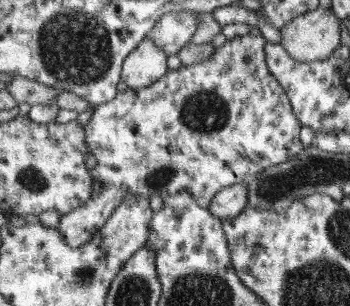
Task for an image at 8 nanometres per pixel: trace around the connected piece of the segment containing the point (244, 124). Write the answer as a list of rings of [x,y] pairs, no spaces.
[[[251,33],[227,39],[226,43],[215,48],[212,51],[212,55],[205,61],[192,63],[192,65],[188,66],[182,65],[176,70],[168,70],[158,81],[148,87],[137,90],[128,88],[124,92],[119,92],[118,97],[112,99],[112,101],[94,106],[89,120],[83,125],[89,154],[87,155],[87,168],[94,178],[100,181],[104,190],[96,197],[96,200],[87,202],[80,209],[72,211],[70,214],[61,215],[56,229],[62,235],[64,243],[68,243],[70,247],[78,247],[91,241],[96,234],[100,233],[107,220],[111,218],[111,214],[116,210],[120,200],[128,195],[141,195],[141,197],[149,199],[153,195],[160,195],[165,198],[188,193],[196,200],[196,203],[208,208],[216,195],[224,188],[229,188],[236,183],[242,183],[249,175],[261,173],[263,170],[272,168],[280,163],[287,163],[297,153],[300,154],[304,149],[304,143],[300,143],[300,139],[298,139],[302,124],[295,115],[291,103],[288,103],[288,97],[286,97],[284,89],[279,84],[279,80],[272,75],[271,69],[268,67],[267,52],[264,51],[264,46],[267,45],[267,42],[262,35],[255,36]]]

